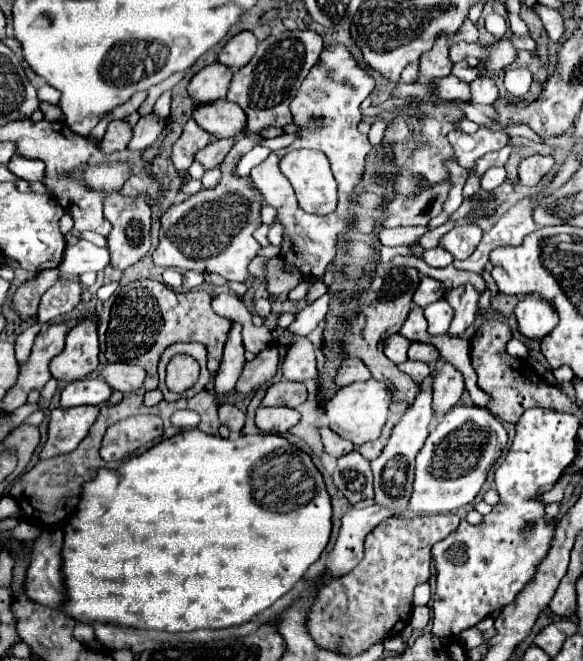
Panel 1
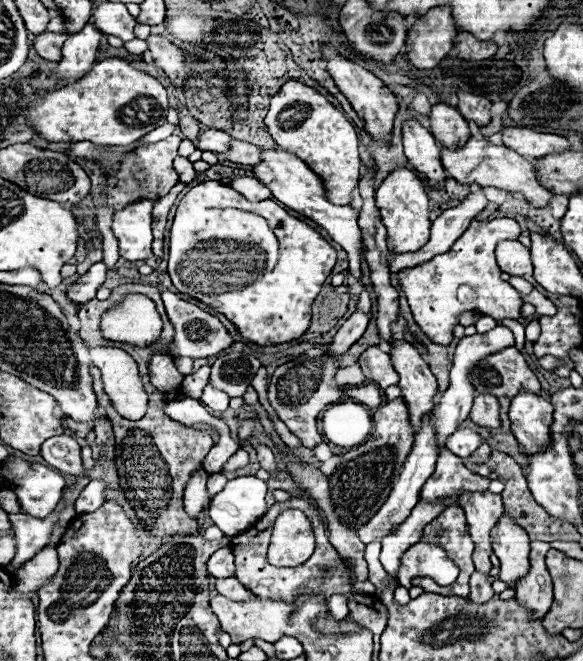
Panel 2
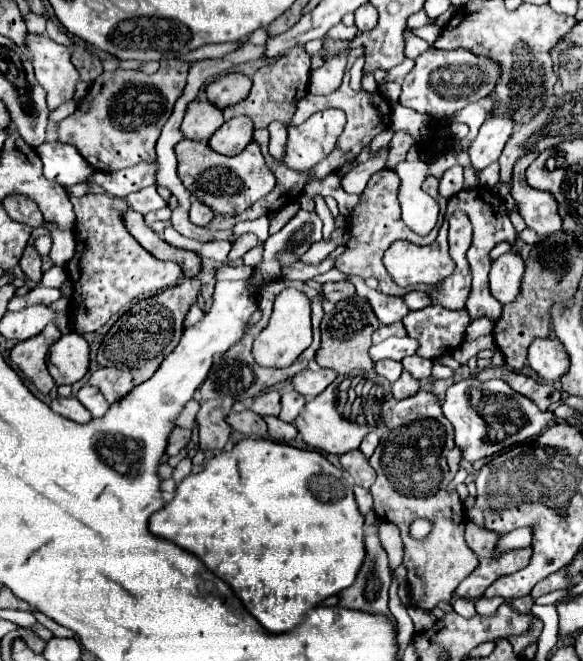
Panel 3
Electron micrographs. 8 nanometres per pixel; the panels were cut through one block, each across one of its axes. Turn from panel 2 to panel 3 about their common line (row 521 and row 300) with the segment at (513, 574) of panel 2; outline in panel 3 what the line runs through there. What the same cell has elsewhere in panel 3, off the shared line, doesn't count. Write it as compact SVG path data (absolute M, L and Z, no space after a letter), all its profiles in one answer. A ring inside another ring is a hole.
M510 250L492 262L490 292L498 298L498 302L508 304L518 296L522 274L524 274L524 260L516 250Z

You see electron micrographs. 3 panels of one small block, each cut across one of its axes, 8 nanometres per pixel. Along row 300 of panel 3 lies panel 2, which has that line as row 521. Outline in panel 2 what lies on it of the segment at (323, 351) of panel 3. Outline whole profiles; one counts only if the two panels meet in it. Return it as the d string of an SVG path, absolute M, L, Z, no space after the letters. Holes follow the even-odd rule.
M396 398L384 406L378 406L374 412L374 432L366 444L354 446L346 454L342 454L342 462L336 466L336 470L328 476L330 484L330 500L344 524L350 524L354 530L360 530L376 510L386 502L392 484L396 476L402 470L402 464L406 456L412 450L414 444L414 434L408 422L408 410L402 398Z

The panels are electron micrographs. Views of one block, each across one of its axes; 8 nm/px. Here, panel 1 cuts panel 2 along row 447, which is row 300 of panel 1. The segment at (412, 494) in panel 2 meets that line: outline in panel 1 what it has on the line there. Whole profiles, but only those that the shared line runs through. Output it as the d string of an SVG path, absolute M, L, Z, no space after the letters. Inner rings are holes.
M424 276L424 278L420 280L420 286L418 286L416 292L414 292L414 302L416 302L418 306L426 308L428 304L440 300L440 298L444 296L444 290L446 290L446 286L444 286L440 280L434 280L434 278Z

